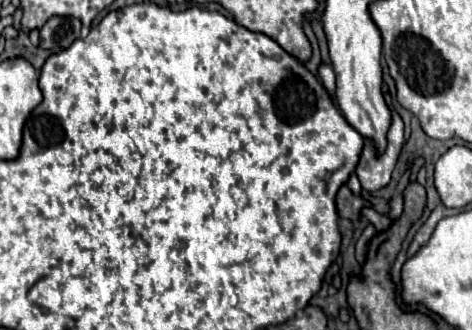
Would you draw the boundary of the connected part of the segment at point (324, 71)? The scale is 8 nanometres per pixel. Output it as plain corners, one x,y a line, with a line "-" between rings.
322,63
322,65
318,67
318,75
320,75
320,79
322,79
324,87
330,91
330,95
334,95
334,81
336,81
336,77
334,77
332,67
330,67
330,65
326,65
326,63

